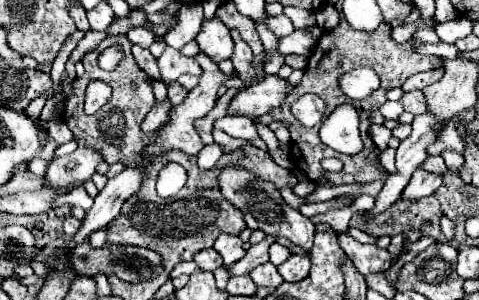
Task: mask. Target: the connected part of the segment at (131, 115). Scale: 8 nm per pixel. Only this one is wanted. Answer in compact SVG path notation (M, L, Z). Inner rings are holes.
M120 35L114 39L114 43L120 43L122 49L124 49L124 59L122 63L114 69L114 71L102 71L98 67L98 55L102 53L102 49L110 47L112 41L102 41L94 51L86 53L82 63L86 67L86 73L82 77L76 79L74 83L74 89L72 89L72 95L70 99L66 101L66 111L64 111L64 121L66 125L72 129L78 145L86 145L86 147L92 147L96 151L100 151L104 155L104 161L108 165L116 163L116 161L122 161L124 165L138 165L140 163L140 153L142 149L152 141L154 133L150 135L144 135L140 131L140 123L144 121L144 117L148 115L148 111L154 107L154 93L152 93L152 79L150 75L146 75L146 71L142 71L138 67L138 63L134 61L134 55L130 53L130 47L132 47L132 41L126 37L126 35ZM92 79L102 79L106 81L110 87L112 87L112 97L110 101L94 115L86 115L84 113L84 91L86 91L86 85L92 81Z

